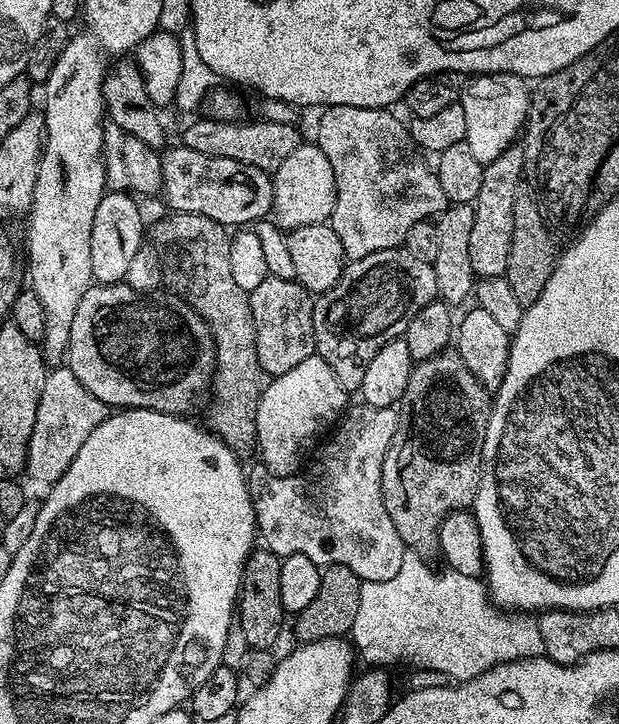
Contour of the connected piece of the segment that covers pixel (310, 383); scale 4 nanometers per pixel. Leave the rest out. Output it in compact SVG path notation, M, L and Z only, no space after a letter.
M315 354L306 358L306 362L298 362L298 366L294 366L294 370L286 370L286 374L271 377L263 385L258 402L256 442L258 453L260 452L259 459L275 476L295 476L297 472L301 471L303 464L300 463L303 462L304 455L316 443L318 443L317 445L321 443L320 435L324 431L327 433L341 419L342 413L349 403L347 400L350 400L349 393L345 392L344 387L338 382L338 378L334 378L334 370L330 370L328 363Z

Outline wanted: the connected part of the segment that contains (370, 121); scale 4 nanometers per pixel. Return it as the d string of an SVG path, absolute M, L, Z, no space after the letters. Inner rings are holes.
M329 104L321 112L324 113L316 124L314 142L320 147L322 154L326 154L330 170L334 170L336 201L330 223L342 241L342 250L349 261L361 260L378 250L401 247L405 243L404 239L427 216L439 217L440 213L449 207L446 194L442 194L442 182L438 182L435 171L429 165L427 168L420 160L400 160L395 164L384 153L380 136L376 132L396 132L400 128L399 118L391 116L388 108Z

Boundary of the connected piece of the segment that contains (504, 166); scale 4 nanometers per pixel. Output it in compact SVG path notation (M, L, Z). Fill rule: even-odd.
M520 146L508 148L494 162L484 166L482 186L478 190L478 198L474 201L474 227L470 230L470 266L477 277L504 276L510 262L510 242L514 238L514 202L522 191L520 179L526 176L524 166L524 149Z

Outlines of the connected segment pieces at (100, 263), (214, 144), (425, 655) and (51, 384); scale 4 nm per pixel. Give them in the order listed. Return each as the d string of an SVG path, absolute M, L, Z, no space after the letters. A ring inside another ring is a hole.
M105 191L98 211L94 213L94 227L90 229L90 266L92 278L98 284L119 284L126 281L130 261L146 240L144 216L136 205L137 197L125 192Z
M203 118L196 120L182 136L182 142L190 150L198 150L198 154L210 154L218 158L234 158L234 162L242 162L246 166L258 166L258 170L269 174L276 172L290 154L302 143L302 136L295 123L283 124L273 120L257 118L253 124L244 124L240 120L213 120Z
M408 550L394 578L386 578L386 582L366 580L361 583L358 615L354 617L350 640L359 659L361 656L365 660L365 665L409 664L412 670L446 674L449 681L459 682L511 660L544 655L540 625L535 619L524 614L505 615L503 611L497 610L483 579L451 570L435 572L428 564L431 563L425 557Z
M67 366L53 367L42 386L42 398L38 402L34 418L34 434L30 434L28 443L28 457L24 468L29 478L37 480L43 486L56 484L70 462L74 462L78 450L82 450L82 442L90 438L90 434L109 414L108 405L89 396L86 386L82 386L82 382L74 378Z

